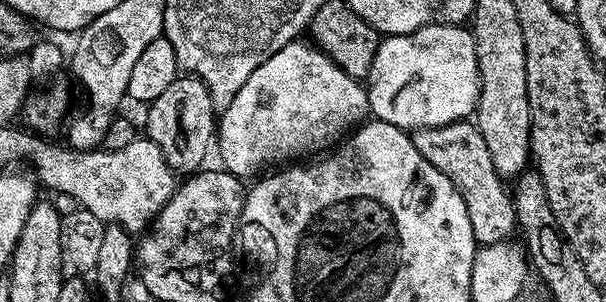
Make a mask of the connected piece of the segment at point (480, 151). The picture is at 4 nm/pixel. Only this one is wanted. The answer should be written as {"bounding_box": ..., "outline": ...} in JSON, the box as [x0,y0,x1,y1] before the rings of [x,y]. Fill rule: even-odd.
{"bounding_box":[410,120,516,246],"outline":[[[470,120],[454,121],[436,129],[416,129],[410,134],[412,143],[457,187],[465,207],[469,211],[469,223],[473,223],[473,235],[480,246],[506,241],[516,232],[515,203],[505,186],[504,178],[497,175],[489,147],[481,139],[478,129]]]}

